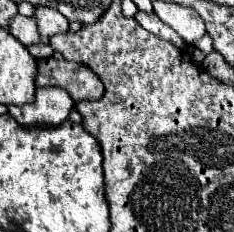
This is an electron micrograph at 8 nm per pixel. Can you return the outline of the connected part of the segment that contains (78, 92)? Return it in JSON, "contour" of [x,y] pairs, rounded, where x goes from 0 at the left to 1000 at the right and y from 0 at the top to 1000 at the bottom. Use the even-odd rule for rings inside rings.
{"contour":[[[162,254],[162,375],[265,375],[333,444],[359,427],[427,427],[444,366],[368,280],[282,254]]]}

